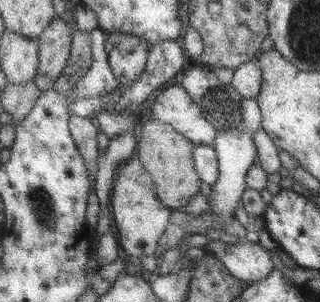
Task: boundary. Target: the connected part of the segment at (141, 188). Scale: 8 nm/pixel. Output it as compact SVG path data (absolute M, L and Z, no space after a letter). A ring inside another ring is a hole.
M138 156L126 162L122 174L117 177L110 209L125 253L137 258L140 255L154 256L160 240L171 225L172 209L160 201L156 183Z

